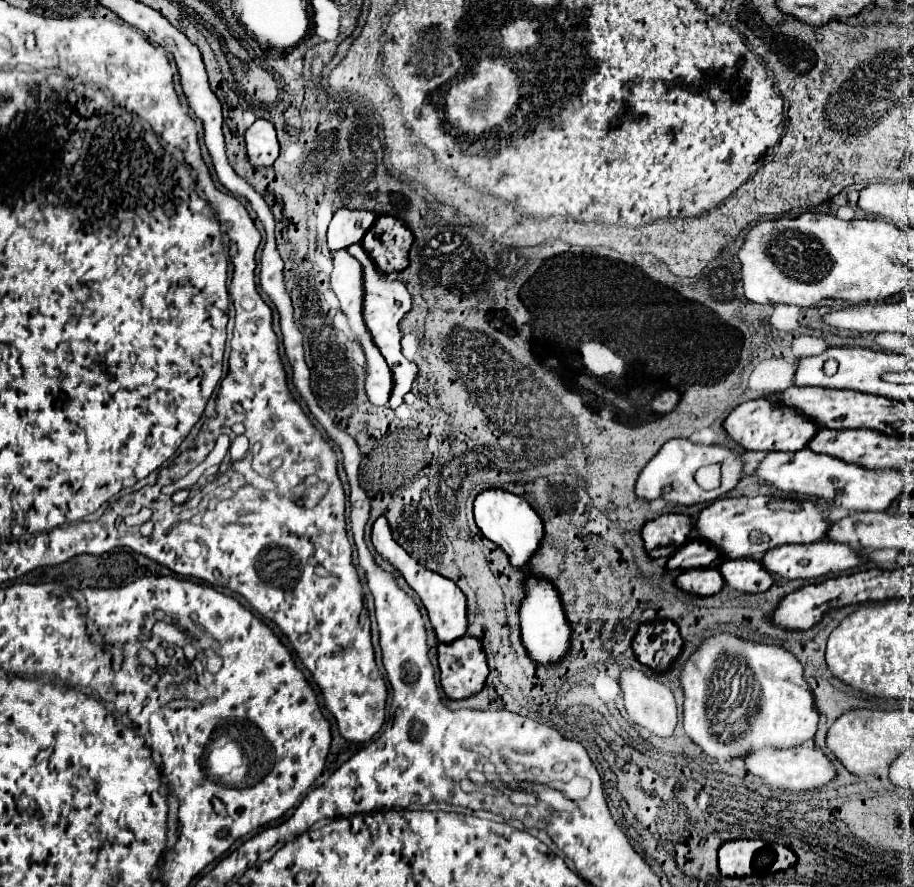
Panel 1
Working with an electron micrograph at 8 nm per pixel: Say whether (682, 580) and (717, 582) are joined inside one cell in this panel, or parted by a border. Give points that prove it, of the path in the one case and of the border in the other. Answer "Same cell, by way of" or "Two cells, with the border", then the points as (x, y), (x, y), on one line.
Same cell, by way of (699, 580)

